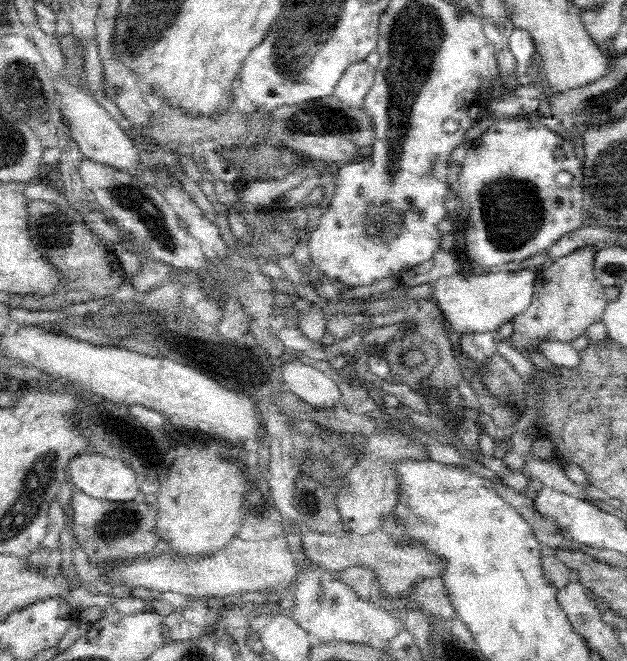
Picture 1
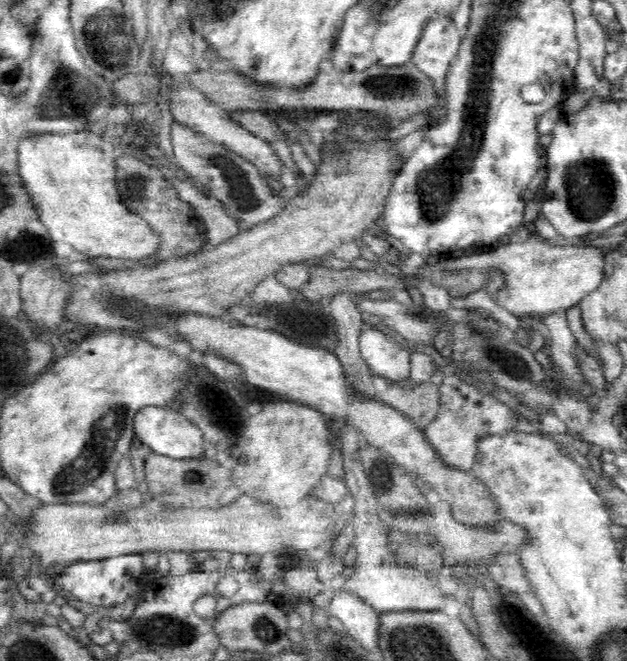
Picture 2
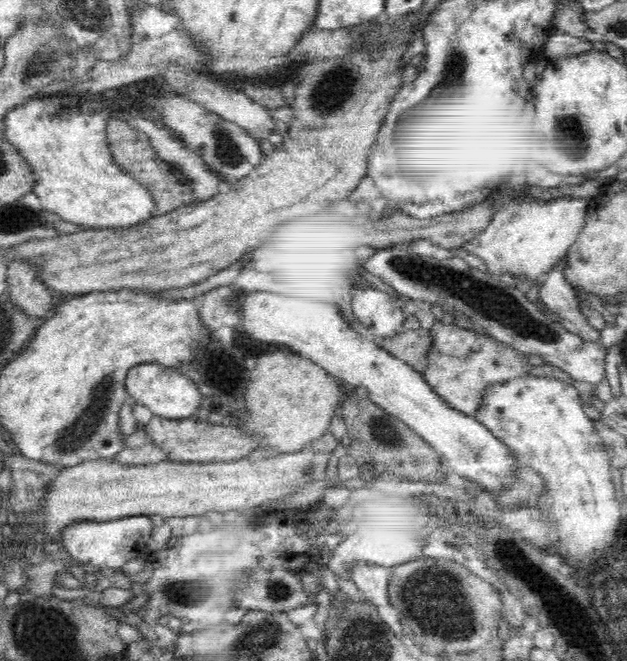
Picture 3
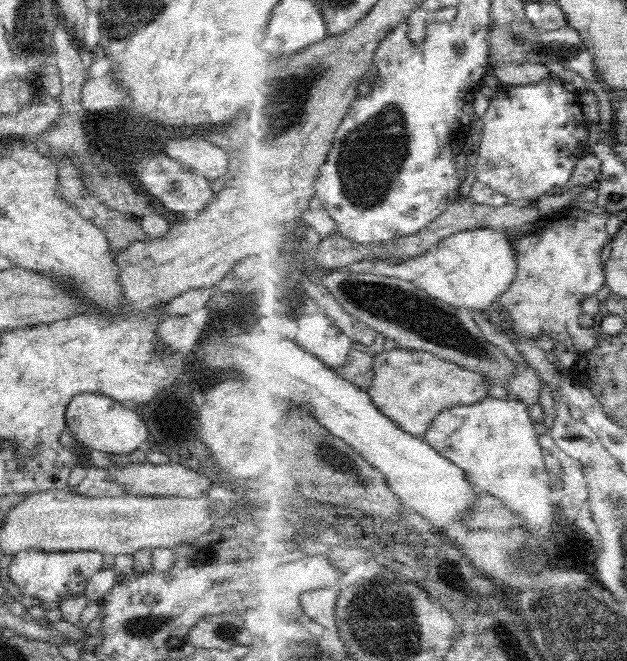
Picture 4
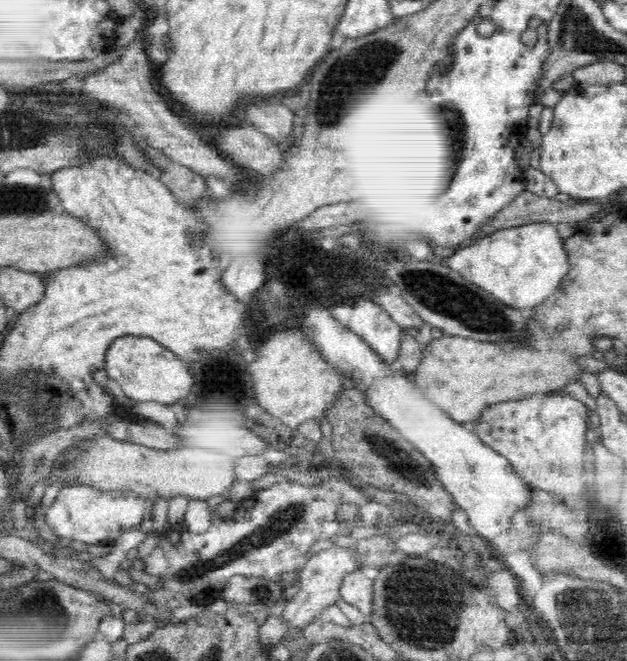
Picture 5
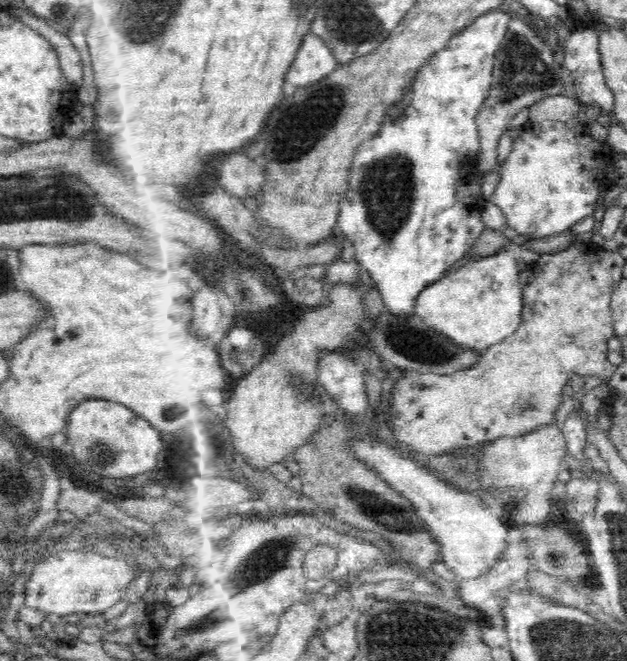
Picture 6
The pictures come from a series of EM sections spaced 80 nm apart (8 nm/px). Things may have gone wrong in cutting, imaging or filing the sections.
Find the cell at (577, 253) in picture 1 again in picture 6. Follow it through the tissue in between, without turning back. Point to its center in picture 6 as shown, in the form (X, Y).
(513, 389)

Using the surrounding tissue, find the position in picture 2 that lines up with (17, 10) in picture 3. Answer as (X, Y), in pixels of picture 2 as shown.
(39, 43)

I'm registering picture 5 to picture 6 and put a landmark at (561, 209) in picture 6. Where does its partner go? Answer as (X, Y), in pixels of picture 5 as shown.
(605, 176)

